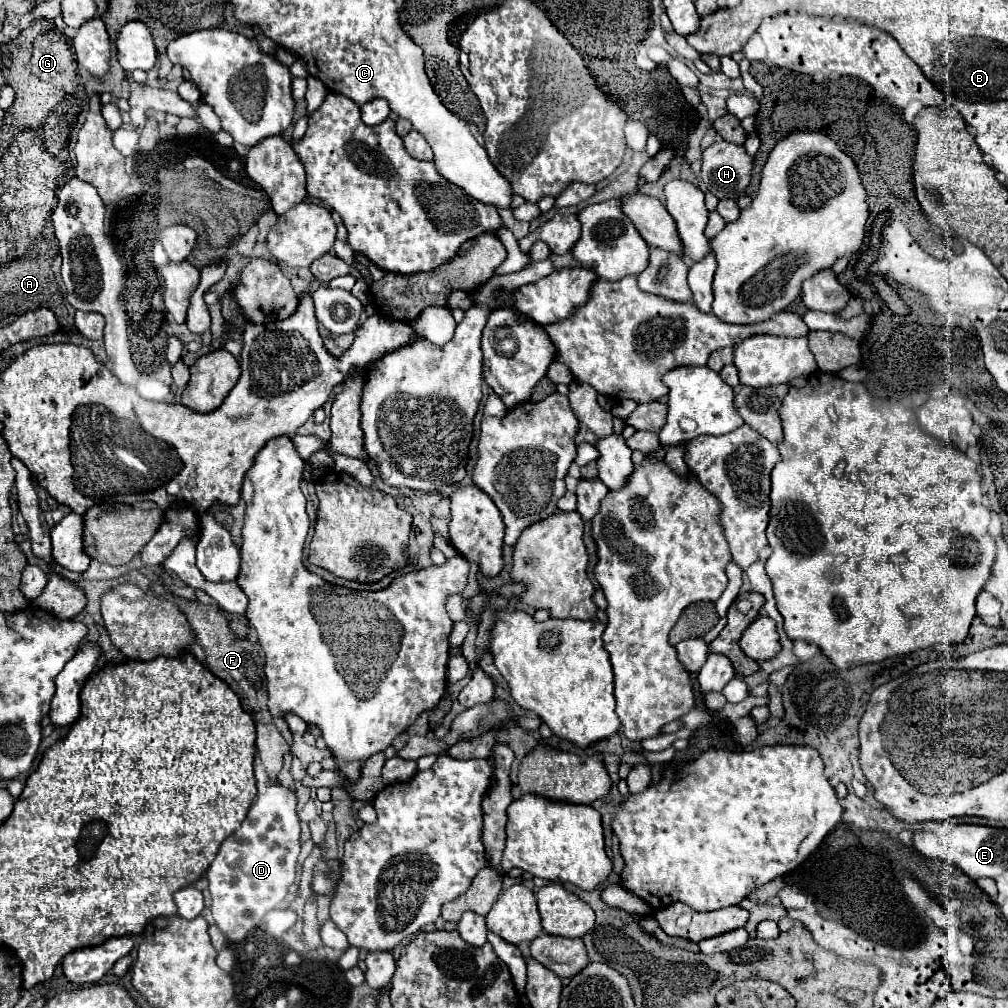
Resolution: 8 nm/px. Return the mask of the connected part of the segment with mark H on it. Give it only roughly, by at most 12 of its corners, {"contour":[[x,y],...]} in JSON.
{"contour":[[727,141],[702,152],[700,176],[719,199],[737,199],[753,159]]}

